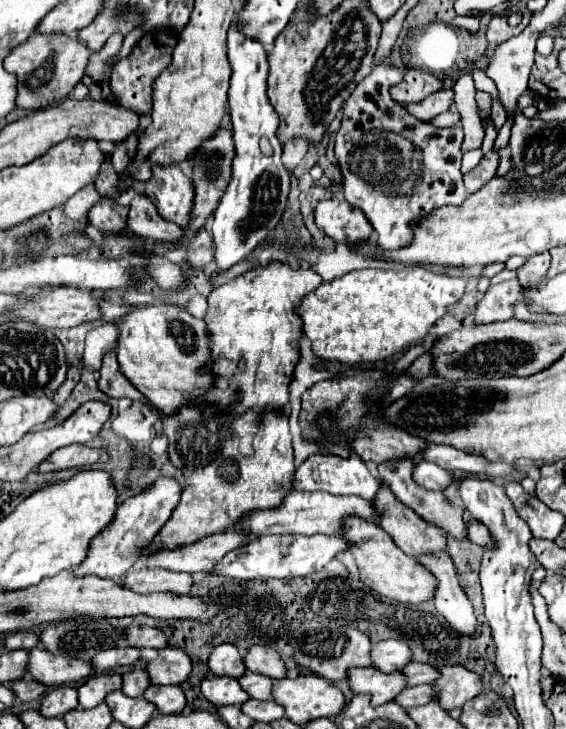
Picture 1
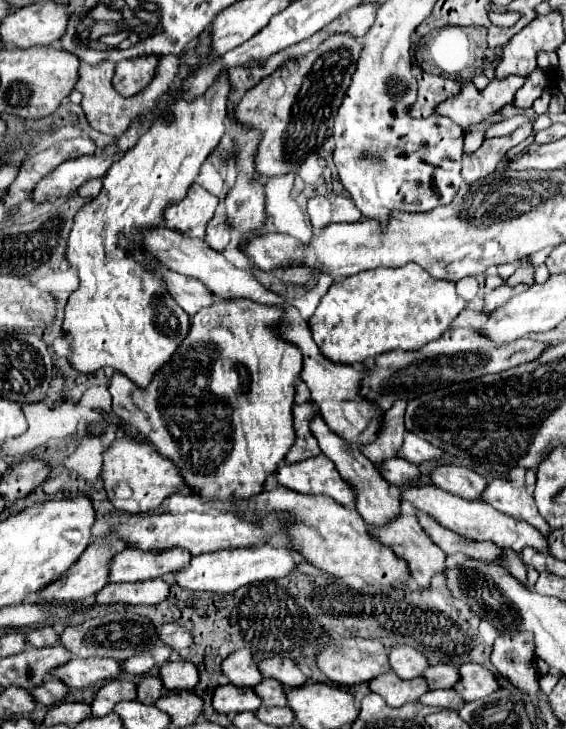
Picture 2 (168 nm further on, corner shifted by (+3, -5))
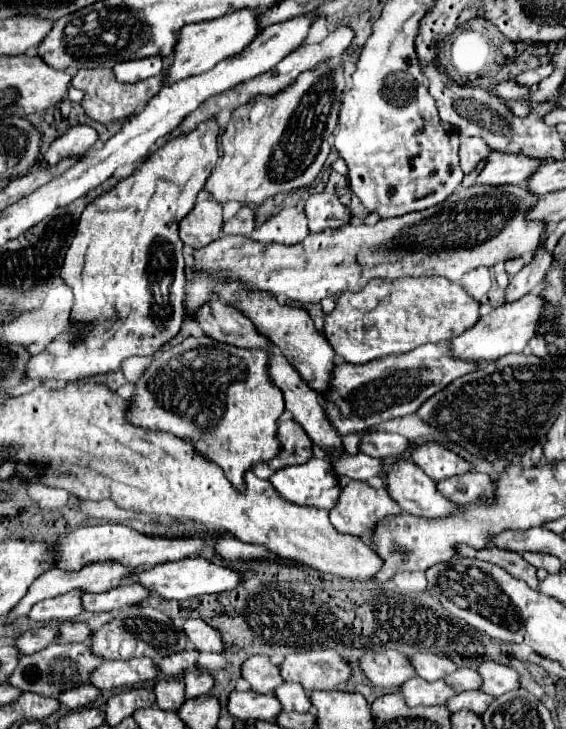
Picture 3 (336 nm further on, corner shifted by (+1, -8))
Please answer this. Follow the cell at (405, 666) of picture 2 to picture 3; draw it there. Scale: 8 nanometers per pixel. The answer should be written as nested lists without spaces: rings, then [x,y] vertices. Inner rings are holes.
[[[415,654],[411,662],[417,668],[417,674],[429,682],[441,680],[443,676],[457,670],[457,664],[441,654]]]

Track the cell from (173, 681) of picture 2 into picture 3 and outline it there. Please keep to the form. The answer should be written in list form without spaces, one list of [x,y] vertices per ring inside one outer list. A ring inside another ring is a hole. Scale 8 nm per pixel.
[[[185,672],[183,682],[185,682],[187,698],[197,698],[197,696],[209,694],[213,684],[215,684],[213,676],[207,672]]]

